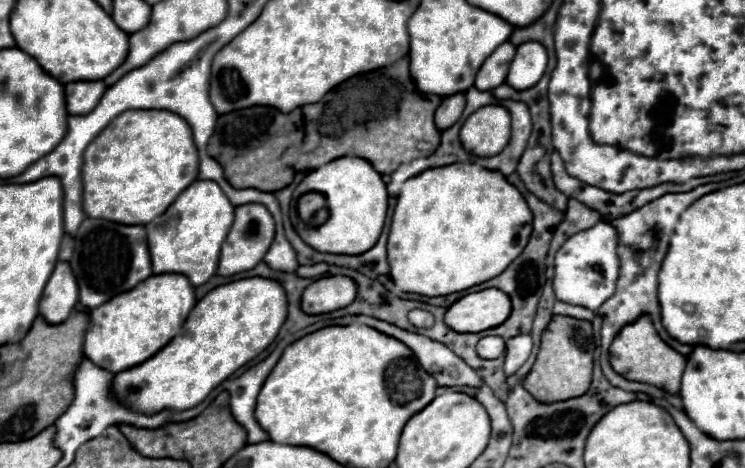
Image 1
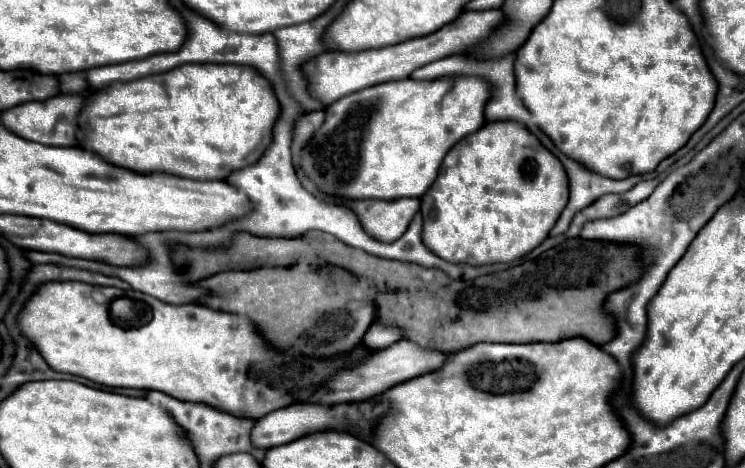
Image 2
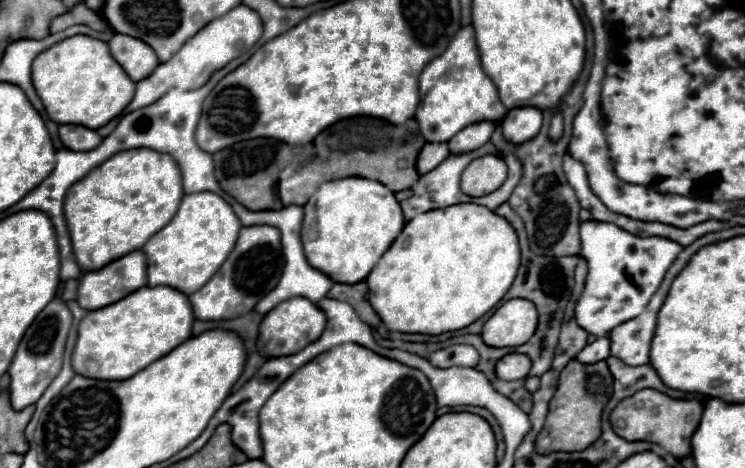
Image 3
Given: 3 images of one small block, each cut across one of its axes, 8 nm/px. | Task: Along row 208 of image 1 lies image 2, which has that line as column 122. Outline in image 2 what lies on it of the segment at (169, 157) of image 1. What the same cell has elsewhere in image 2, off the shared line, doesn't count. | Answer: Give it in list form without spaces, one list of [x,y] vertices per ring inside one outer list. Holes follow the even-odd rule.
[[[184,64],[164,74],[112,84],[92,94],[88,106],[84,106],[84,122],[80,122],[80,146],[136,172],[170,172],[184,178],[224,180],[262,158],[272,144],[272,128],[280,110],[272,84],[252,66]]]

